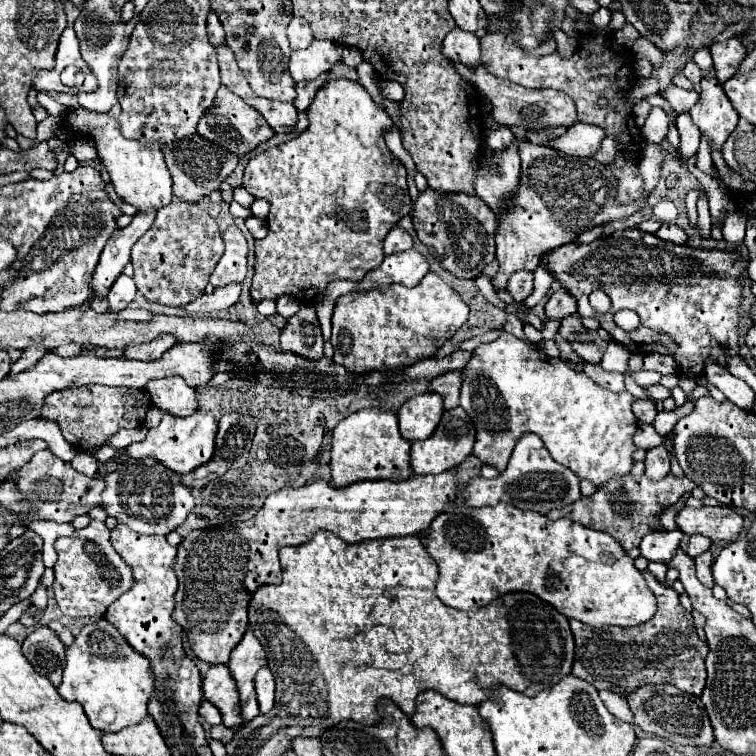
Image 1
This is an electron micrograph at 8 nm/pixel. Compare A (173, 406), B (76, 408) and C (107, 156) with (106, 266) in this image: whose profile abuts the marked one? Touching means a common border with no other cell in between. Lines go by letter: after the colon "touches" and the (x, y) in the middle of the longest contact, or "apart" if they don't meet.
A: apart
B: apart
C: touches (147, 211)

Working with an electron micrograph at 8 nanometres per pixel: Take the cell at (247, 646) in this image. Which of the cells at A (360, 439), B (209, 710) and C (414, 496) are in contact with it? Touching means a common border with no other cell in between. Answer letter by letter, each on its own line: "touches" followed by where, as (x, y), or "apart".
A: apart
B: apart
C: touches (236, 644)

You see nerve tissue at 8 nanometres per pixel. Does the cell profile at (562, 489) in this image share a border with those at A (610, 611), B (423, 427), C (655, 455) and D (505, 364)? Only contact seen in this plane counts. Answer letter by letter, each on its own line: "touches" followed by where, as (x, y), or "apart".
A: touches (504, 503)
B: apart
C: apart
D: touches (545, 448)

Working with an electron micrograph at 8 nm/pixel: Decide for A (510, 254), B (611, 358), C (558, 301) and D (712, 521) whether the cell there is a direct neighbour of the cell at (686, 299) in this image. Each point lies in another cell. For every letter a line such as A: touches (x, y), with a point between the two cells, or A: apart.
A: touches (555, 248)
B: touches (620, 344)
C: touches (571, 296)
D: apart

